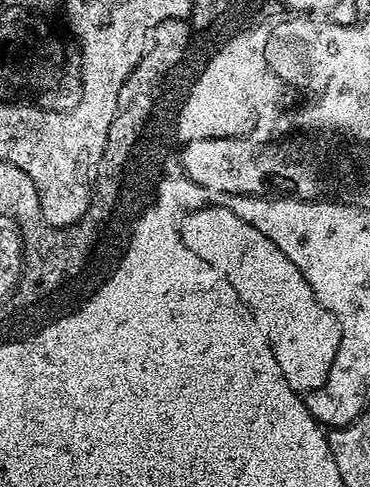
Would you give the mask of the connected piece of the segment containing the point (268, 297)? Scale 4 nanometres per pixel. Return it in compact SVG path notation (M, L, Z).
M226 205L193 208L187 213L191 220L195 220L195 224L197 220L201 220L201 238L185 238L182 242L195 255L201 256L201 260L220 271L223 277L229 280L229 284L232 284L238 298L249 308L250 315L256 321L258 330L265 336L269 348L275 350L273 356L276 357L285 380L289 381L289 386L298 394L308 394L325 384L333 360L336 359L337 348L340 347L340 326L335 326L329 314L317 306L309 288L297 274L297 266L273 240L269 240L245 220L241 220L235 211L228 209Z

